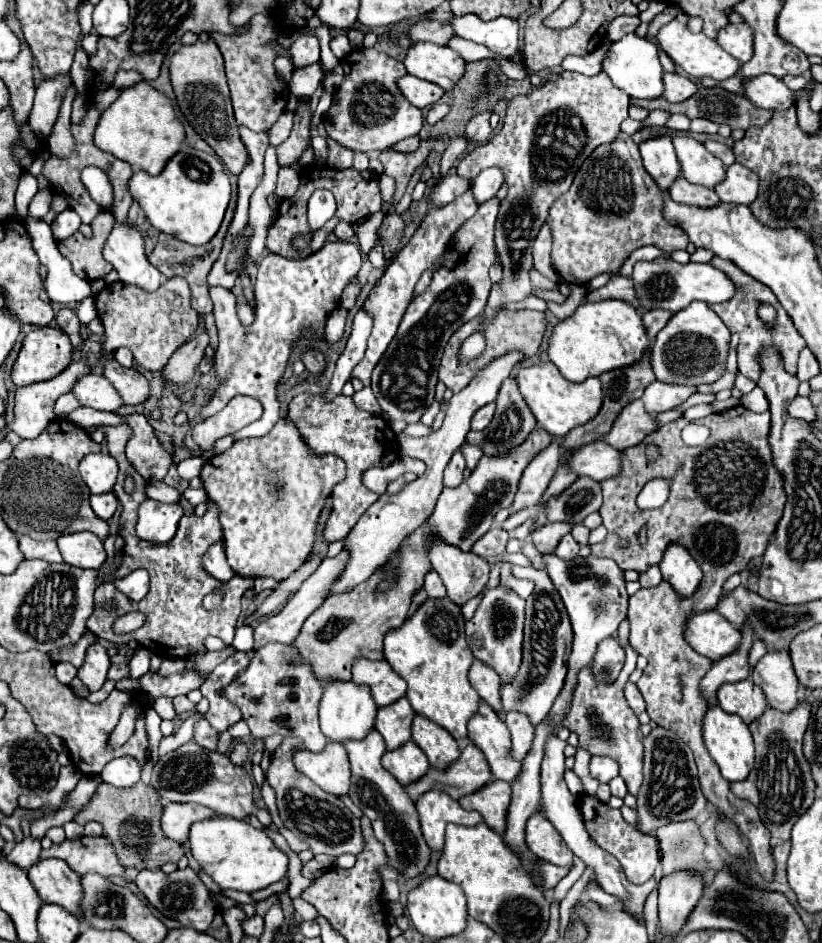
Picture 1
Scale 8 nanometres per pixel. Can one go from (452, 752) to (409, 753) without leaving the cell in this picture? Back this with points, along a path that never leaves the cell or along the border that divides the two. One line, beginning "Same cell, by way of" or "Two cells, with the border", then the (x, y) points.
Two cells, with the border (411, 739), (416, 744), (418, 744), (418, 746), (424, 751), (424, 754), (426, 754), (426, 756), (428, 757), (428, 760), (430, 761), (431, 765)

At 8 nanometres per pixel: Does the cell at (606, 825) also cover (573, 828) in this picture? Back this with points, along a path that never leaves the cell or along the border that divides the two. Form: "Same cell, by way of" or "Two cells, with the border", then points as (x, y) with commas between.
Two cells, with the border (578, 798), (583, 821), (586, 823), (590, 836), (593, 836), (595, 843), (598, 843), (607, 853), (618, 859), (626, 876)

